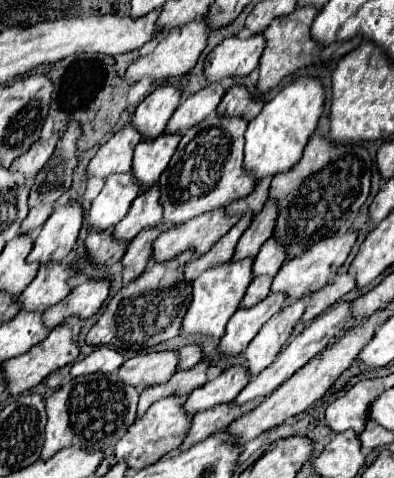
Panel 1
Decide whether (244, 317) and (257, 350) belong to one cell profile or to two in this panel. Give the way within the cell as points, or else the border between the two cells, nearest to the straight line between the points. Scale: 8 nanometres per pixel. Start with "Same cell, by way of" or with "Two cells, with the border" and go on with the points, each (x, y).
Two cells, with the border (244, 352), (251, 343), (251, 340), (255, 339), (259, 330), (286, 305)

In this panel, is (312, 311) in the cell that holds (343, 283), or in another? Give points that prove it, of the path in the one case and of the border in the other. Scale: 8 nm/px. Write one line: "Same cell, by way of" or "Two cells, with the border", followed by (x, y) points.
Same cell, by way of (324, 295)

